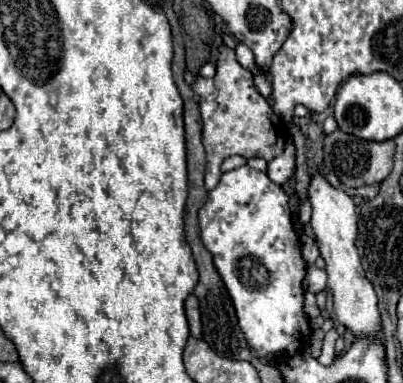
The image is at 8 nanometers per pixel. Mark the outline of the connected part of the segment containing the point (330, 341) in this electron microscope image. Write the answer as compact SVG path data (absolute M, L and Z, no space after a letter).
M333 328L333 330L329 330L327 334L325 334L325 340L323 340L323 350L321 350L321 356L317 358L321 364L325 364L325 366L329 366L333 360L335 360L335 350L333 350L333 346L335 346L335 340L337 340L337 330Z

